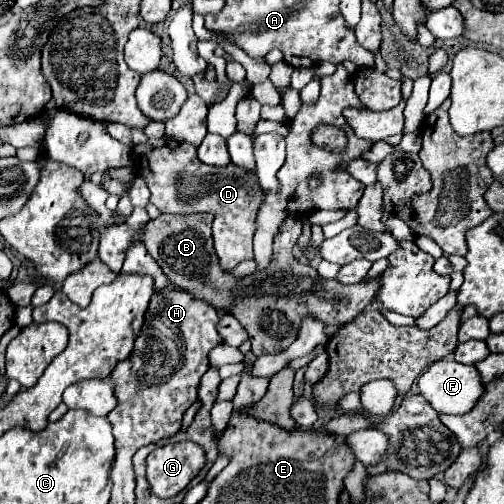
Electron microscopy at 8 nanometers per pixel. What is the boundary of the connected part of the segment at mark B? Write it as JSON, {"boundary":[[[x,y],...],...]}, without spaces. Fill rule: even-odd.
{"boundary":[[[162,214],[160,218],[146,224],[142,238],[148,254],[158,262],[162,272],[178,290],[192,292],[196,300],[204,300],[220,314],[234,314],[244,330],[250,334],[254,356],[262,356],[286,350],[296,340],[302,318],[310,316],[310,308],[314,308],[314,316],[320,318],[324,324],[348,324],[368,304],[372,304],[378,290],[378,280],[346,286],[336,280],[324,280],[312,266],[302,266],[300,262],[296,262],[292,256],[292,248],[298,242],[300,234],[302,222],[298,216],[290,216],[290,220],[284,220],[276,236],[274,256],[268,268],[256,270],[244,278],[236,278],[230,270],[222,270],[222,266],[218,264],[212,242],[210,214]]]}

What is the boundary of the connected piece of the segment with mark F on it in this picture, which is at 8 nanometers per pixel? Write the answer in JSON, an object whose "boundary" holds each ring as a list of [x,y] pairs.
{"boundary":[[[444,358],[444,360],[434,362],[420,376],[418,388],[420,388],[420,394],[430,402],[430,406],[436,412],[442,412],[442,414],[466,414],[466,412],[470,412],[474,408],[474,404],[478,402],[478,398],[482,396],[482,392],[484,392],[478,370],[470,364],[464,366],[464,364],[460,364],[452,358]]]}

